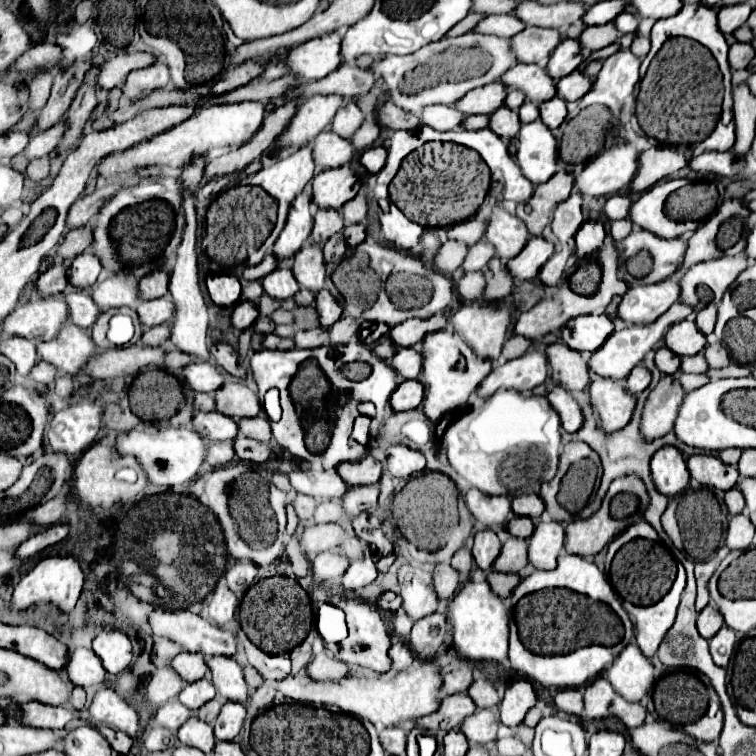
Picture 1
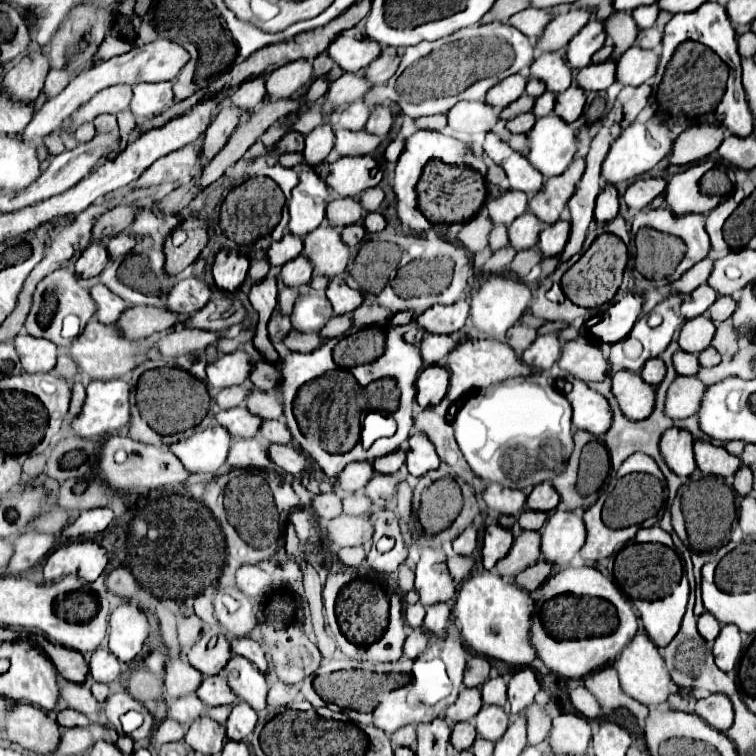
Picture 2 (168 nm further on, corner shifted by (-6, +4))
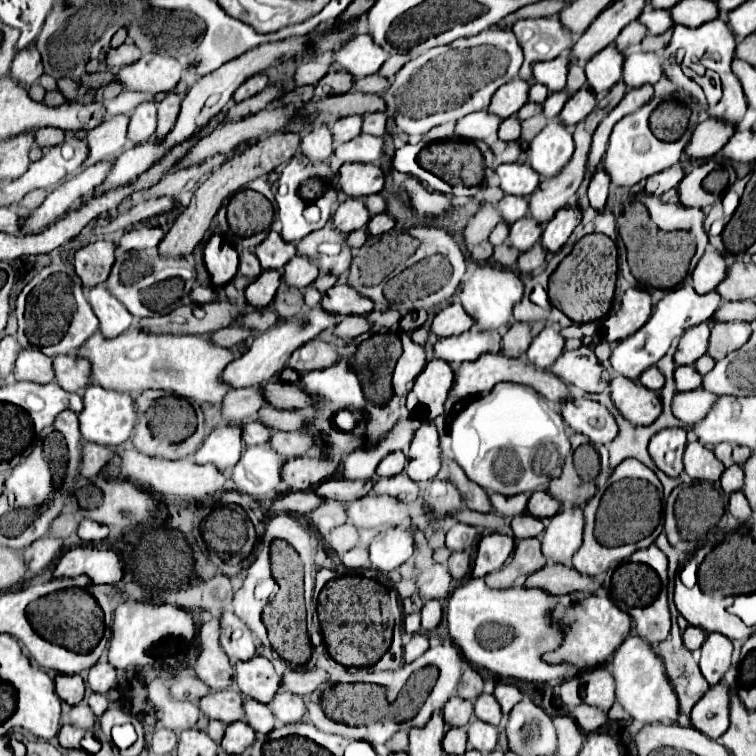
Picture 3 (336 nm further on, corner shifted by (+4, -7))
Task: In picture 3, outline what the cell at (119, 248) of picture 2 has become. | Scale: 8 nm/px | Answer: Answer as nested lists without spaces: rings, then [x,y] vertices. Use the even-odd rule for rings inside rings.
[[[150,224],[150,226],[142,226],[142,228],[134,228],[134,230],[126,232],[126,234],[120,238],[118,246],[124,248],[124,250],[156,248],[156,246],[162,242],[164,236],[166,236],[166,232],[164,232],[162,226]]]

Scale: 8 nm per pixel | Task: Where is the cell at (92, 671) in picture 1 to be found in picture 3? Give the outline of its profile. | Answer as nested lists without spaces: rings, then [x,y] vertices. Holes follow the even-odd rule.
[[[98,662],[98,664],[94,664],[94,668],[90,668],[88,686],[94,692],[106,694],[108,690],[114,688],[114,684],[116,684],[116,670],[108,662]]]

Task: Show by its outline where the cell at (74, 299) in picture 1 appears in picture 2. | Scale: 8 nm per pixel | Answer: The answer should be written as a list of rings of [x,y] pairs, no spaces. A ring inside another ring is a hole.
[[[94,285],[90,289],[90,295],[96,303],[96,319],[104,325],[116,323],[116,319],[120,317],[120,313],[128,307],[126,301],[122,301],[120,297],[116,297],[108,287],[104,285]]]

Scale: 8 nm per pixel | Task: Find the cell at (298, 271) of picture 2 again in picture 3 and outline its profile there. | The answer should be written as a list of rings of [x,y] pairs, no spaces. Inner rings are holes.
[[[296,254],[294,260],[290,260],[290,264],[284,268],[284,282],[292,284],[294,288],[306,288],[318,278],[318,274],[318,268],[314,268],[306,256]]]

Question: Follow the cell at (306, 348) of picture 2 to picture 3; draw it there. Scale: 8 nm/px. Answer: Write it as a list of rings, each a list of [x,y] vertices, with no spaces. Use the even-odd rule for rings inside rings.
[[[310,340],[308,344],[300,346],[288,360],[288,366],[292,370],[296,370],[298,374],[306,374],[306,372],[312,372],[312,370],[324,370],[324,368],[330,368],[334,366],[338,360],[340,360],[340,352],[322,342],[322,340]]]

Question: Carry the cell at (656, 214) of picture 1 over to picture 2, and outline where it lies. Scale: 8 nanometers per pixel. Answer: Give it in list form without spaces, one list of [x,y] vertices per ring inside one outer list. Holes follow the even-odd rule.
[[[704,161],[698,165],[690,165],[686,171],[676,173],[668,179],[668,185],[664,191],[664,201],[666,201],[666,207],[676,217],[682,217],[686,213],[706,215],[722,201],[722,197],[704,195],[698,187],[700,177],[706,171],[710,171],[712,167],[716,167],[716,161]]]

